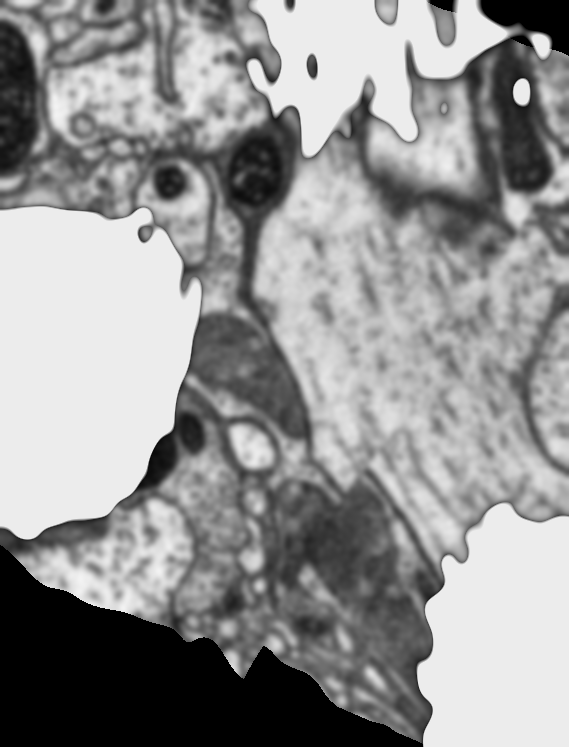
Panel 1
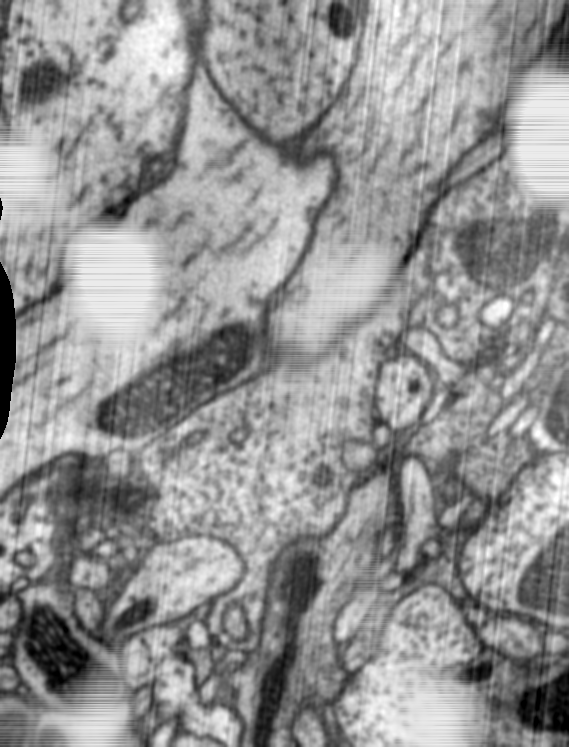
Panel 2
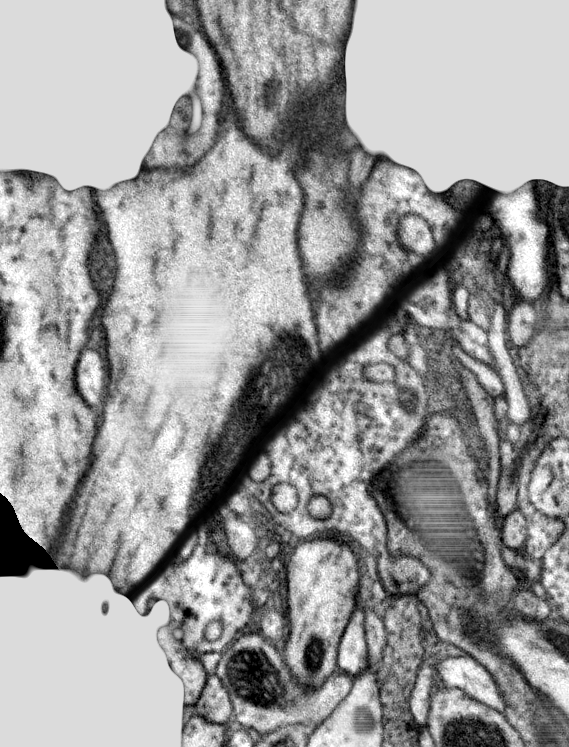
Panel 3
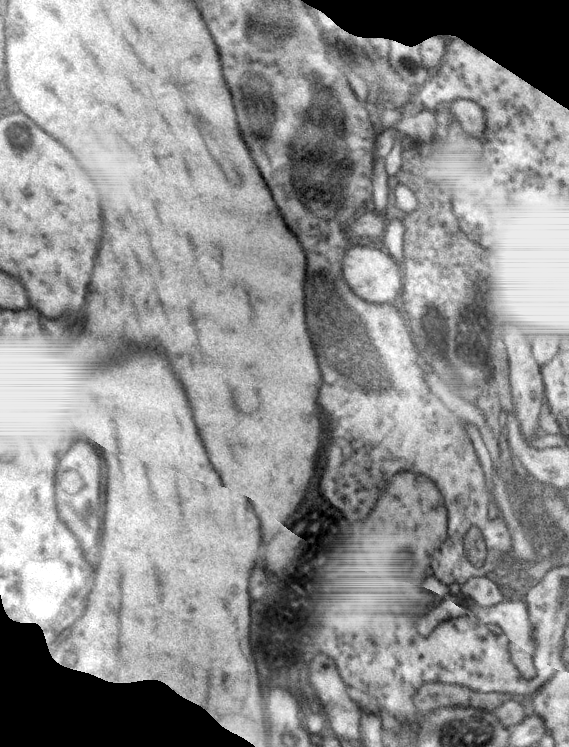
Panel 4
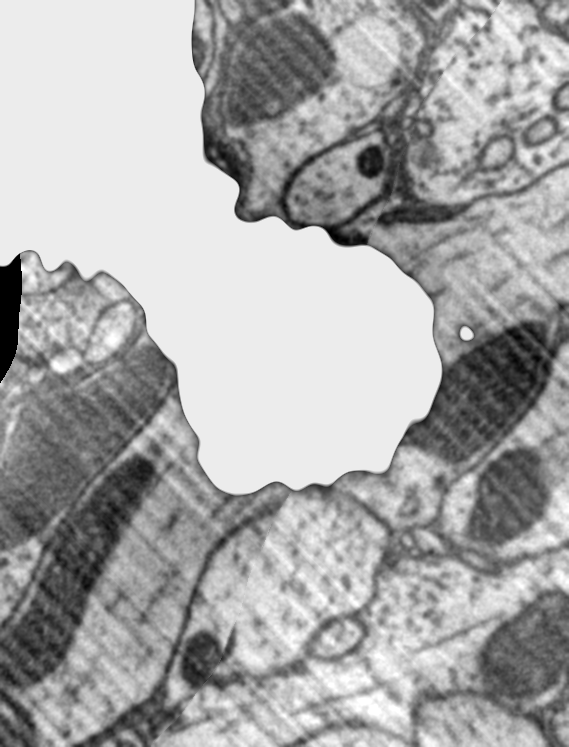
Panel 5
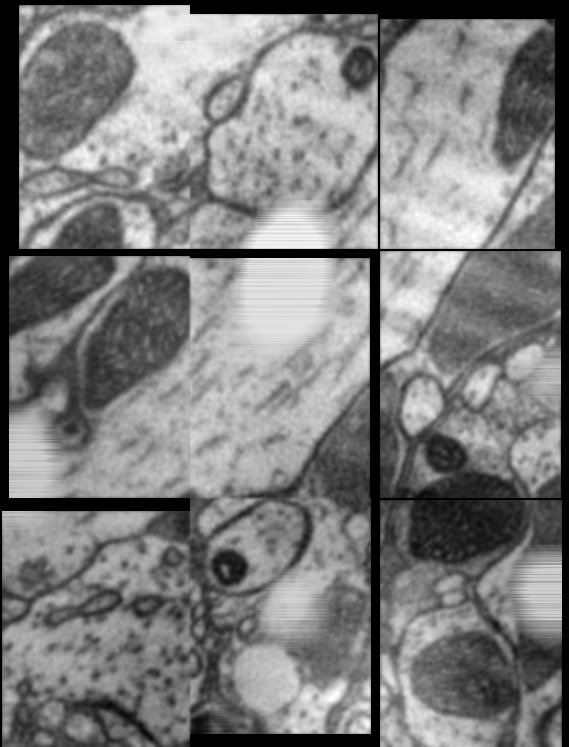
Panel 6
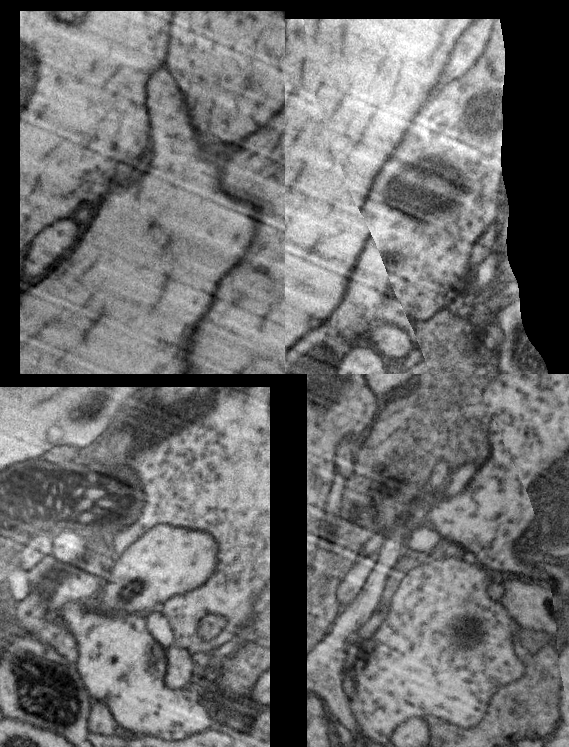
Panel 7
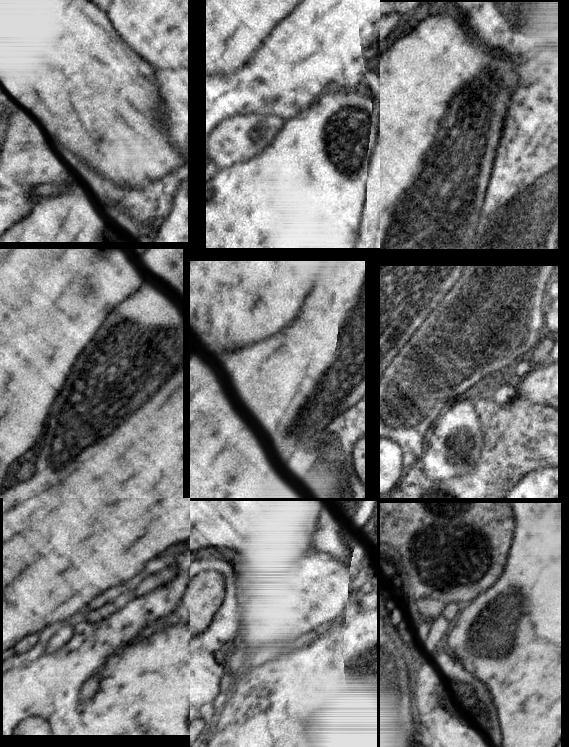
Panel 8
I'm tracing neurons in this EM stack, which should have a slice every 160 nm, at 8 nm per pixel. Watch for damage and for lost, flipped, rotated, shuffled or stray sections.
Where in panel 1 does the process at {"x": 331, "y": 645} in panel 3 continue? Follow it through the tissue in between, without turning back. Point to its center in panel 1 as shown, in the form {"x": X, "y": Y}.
{"x": 173, "y": 201}

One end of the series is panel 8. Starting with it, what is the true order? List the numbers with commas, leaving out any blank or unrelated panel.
8, 5, 6, 1, 4, 7, 2, 3

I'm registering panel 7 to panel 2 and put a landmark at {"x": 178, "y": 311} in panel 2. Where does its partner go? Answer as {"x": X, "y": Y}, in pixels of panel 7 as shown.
{"x": 152, "y": 303}

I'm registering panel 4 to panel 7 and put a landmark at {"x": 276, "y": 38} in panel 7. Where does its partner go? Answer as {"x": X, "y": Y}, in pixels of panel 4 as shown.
{"x": 28, "y": 163}

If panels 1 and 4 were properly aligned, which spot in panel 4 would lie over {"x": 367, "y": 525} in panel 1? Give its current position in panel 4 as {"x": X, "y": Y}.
{"x": 299, "y": 145}

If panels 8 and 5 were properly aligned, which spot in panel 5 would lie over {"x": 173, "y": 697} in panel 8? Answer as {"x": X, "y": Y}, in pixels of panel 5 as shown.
{"x": 469, "y": 65}

